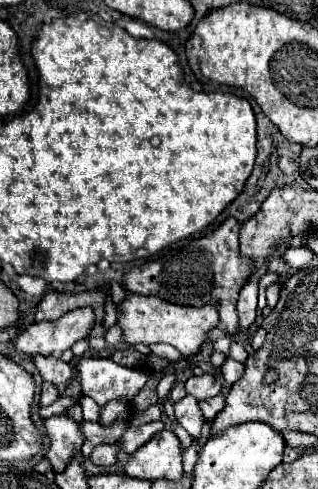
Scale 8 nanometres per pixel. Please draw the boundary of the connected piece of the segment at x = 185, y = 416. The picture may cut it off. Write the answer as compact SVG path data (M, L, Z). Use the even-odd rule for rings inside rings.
M186 395L184 399L180 399L180 401L174 403L174 415L176 415L176 421L192 437L196 437L196 439L200 437L200 429L202 429L204 417L202 417L202 411L198 407L198 401L192 395Z

